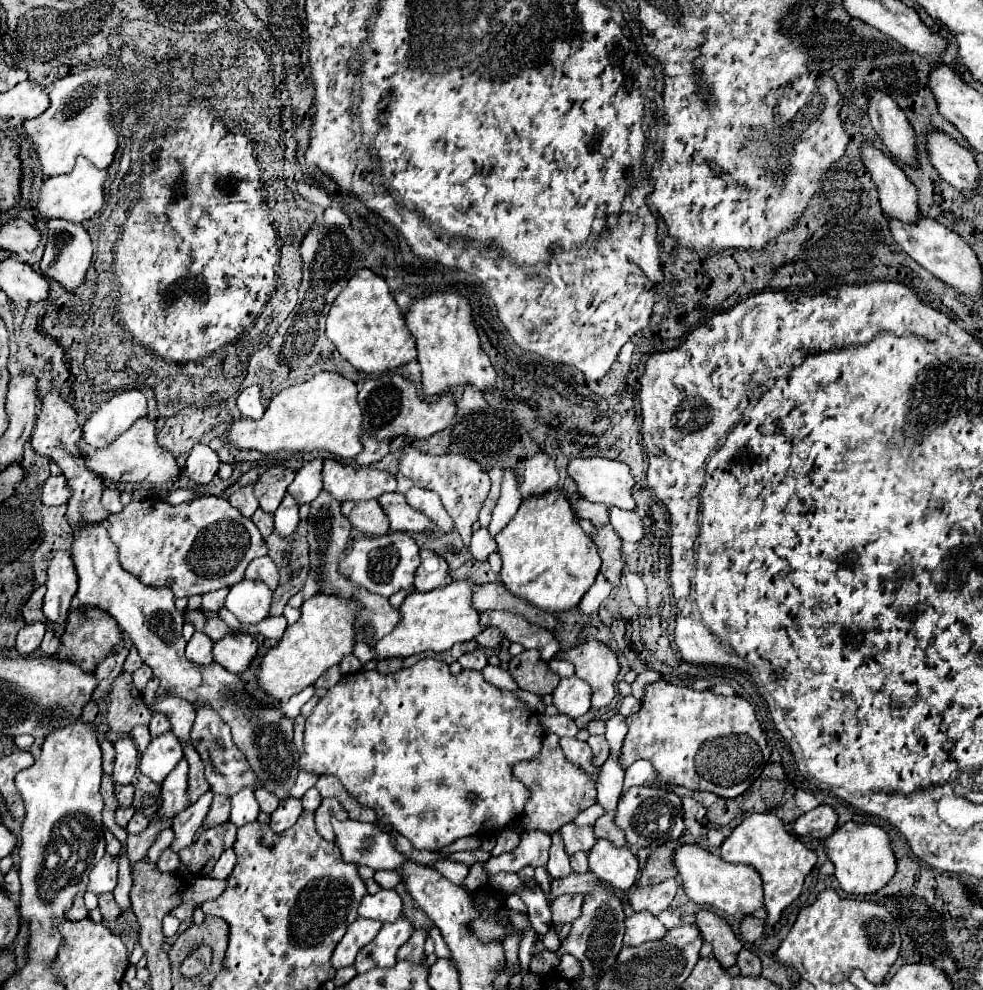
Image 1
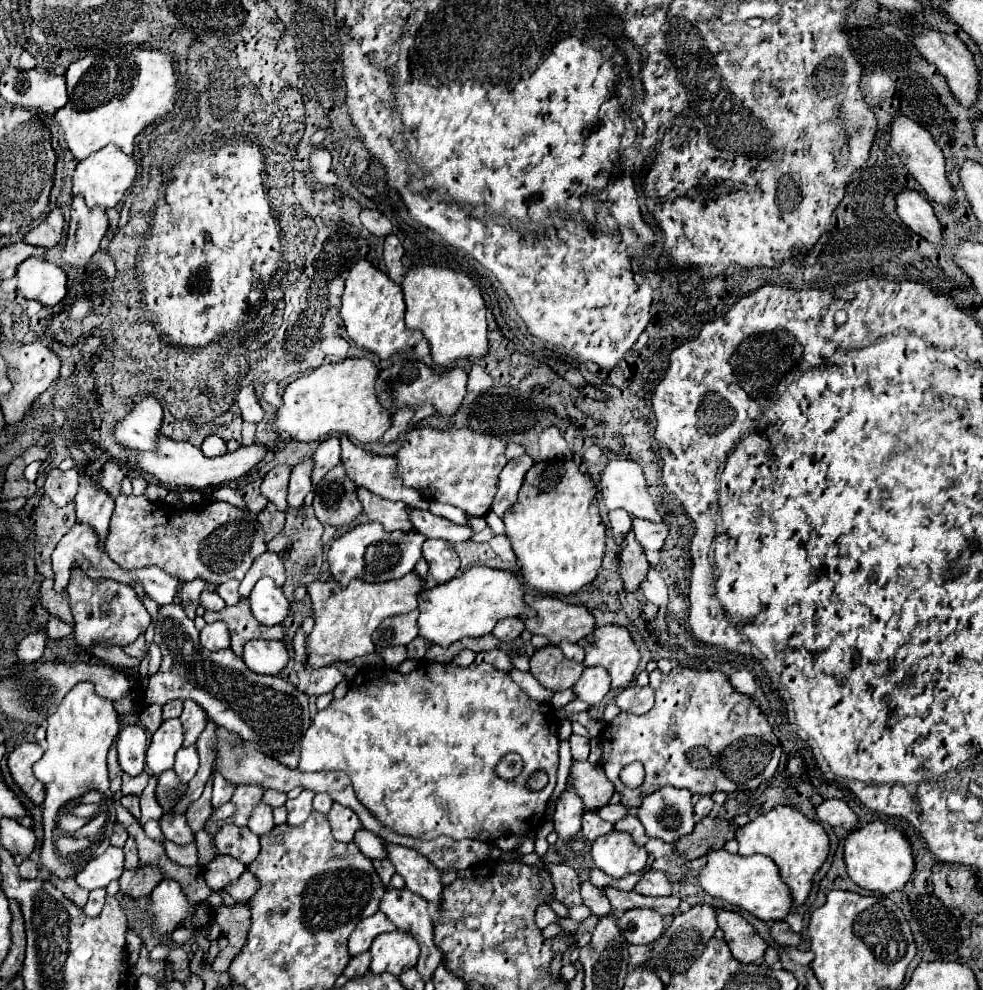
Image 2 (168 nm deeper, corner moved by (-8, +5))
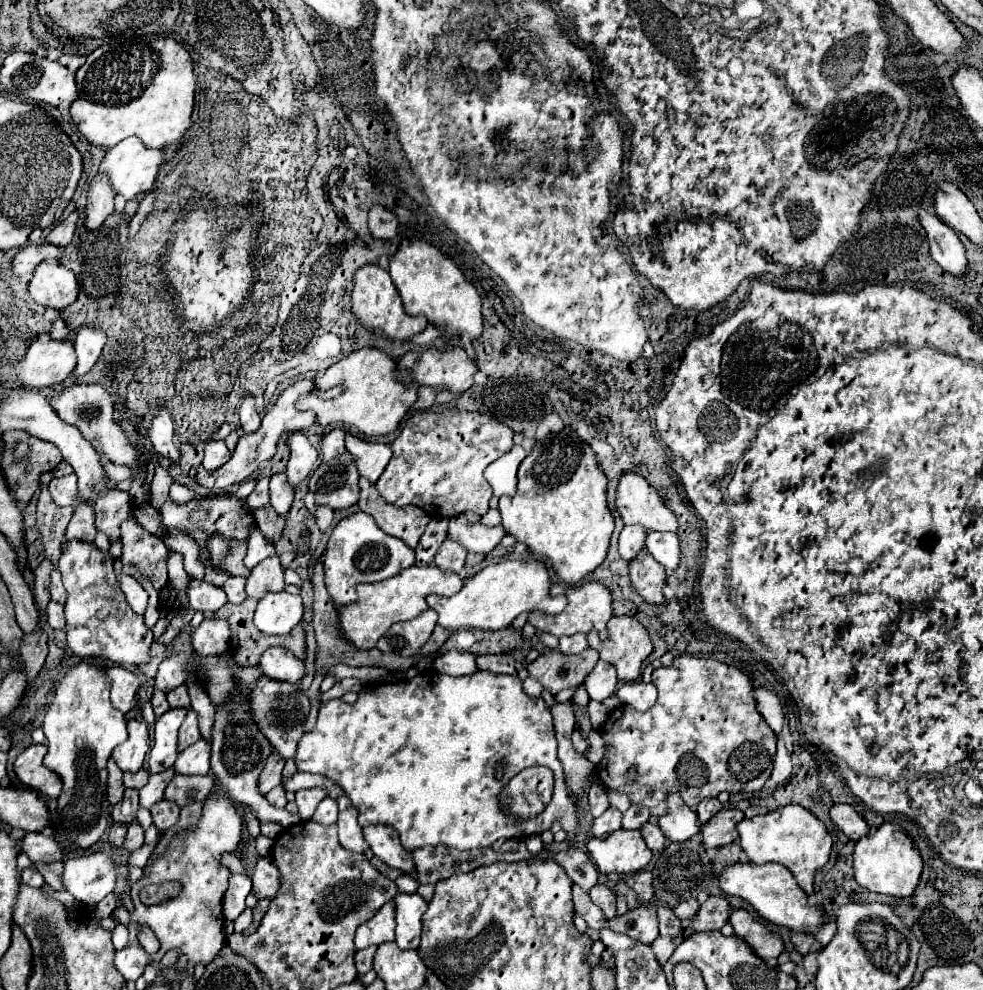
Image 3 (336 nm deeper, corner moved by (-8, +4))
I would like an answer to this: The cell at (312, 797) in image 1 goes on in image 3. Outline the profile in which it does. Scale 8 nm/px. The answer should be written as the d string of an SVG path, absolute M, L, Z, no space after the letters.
M325 797L325 799L319 803L313 819L317 819L321 825L331 825L331 823L335 823L335 821L337 821L337 801Z

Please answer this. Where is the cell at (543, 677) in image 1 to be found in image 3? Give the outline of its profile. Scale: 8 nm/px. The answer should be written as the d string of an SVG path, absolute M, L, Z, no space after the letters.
M585 649L579 655L563 655L559 651L551 651L539 655L533 663L529 663L529 677L537 679L549 693L559 693L561 689L579 687L589 671L597 665L599 653L595 649Z

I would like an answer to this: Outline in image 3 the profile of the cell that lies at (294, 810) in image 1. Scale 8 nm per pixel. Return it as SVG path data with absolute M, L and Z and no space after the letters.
M303 789L303 791L297 791L295 795L295 803L299 807L299 817L301 821L309 821L319 805L321 799L325 799L327 793L321 791L321 789Z

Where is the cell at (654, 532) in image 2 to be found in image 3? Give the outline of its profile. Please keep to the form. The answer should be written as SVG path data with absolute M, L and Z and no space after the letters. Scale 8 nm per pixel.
M647 531L645 547L657 559L657 563L667 567L669 571L673 571L677 567L677 563L679 563L679 537L677 537L677 533Z

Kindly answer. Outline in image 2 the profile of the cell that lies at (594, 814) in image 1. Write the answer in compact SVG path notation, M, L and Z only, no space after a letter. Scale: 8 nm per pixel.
M607 804L607 806L599 808L597 812L599 812L599 816L601 816L603 820L613 822L613 824L615 824L617 820L621 820L621 818L625 818L625 816L627 816L627 808L625 808L625 806L621 806L621 804Z

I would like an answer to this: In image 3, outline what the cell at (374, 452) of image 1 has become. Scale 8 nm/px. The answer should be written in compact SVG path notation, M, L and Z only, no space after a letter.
M421 387L417 391L417 401L413 403L413 407L409 409L409 413L417 413L417 411L429 411L433 405L435 405L435 399L437 399L437 393L435 389L429 389L429 387Z

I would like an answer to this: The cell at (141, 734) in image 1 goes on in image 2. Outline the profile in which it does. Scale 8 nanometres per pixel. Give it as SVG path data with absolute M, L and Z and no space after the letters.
M153 704L153 706L147 706L147 710L143 710L141 714L139 714L139 720L141 720L141 724L149 730L149 732L155 732L159 726L161 726L161 706L157 706L157 704Z

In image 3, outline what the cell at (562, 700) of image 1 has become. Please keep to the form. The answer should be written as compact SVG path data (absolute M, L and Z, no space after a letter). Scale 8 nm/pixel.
M599 661L595 665L595 669L587 675L583 685L585 685L589 697L595 701L603 701L605 697L613 695L617 691L617 675L615 675L613 665Z

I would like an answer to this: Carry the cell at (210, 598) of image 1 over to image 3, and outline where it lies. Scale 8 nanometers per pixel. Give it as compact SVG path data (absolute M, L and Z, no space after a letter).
M229 577L223 585L223 591L227 593L231 603L241 603L247 595L245 595L245 579L243 577Z

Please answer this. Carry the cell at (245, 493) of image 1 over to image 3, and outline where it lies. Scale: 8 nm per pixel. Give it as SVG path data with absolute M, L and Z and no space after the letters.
M265 477L259 479L255 489L253 489L253 493L245 499L245 503L249 505L251 511L265 507L269 503L269 479L265 479Z

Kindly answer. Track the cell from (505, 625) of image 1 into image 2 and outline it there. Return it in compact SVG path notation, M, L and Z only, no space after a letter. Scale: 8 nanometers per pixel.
M539 596L535 598L535 610L537 616L527 620L527 630L547 636L553 644L561 640L579 642L595 630L595 618L583 604L567 604L559 598Z

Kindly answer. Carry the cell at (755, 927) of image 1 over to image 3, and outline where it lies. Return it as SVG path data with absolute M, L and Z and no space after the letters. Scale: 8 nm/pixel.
M791 933L791 943L795 945L795 949L801 955L807 955L811 951L819 951L821 949L819 941L811 933Z

